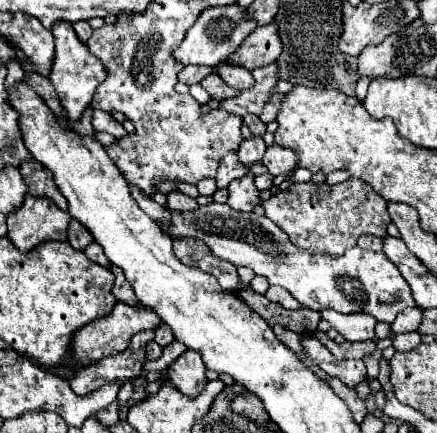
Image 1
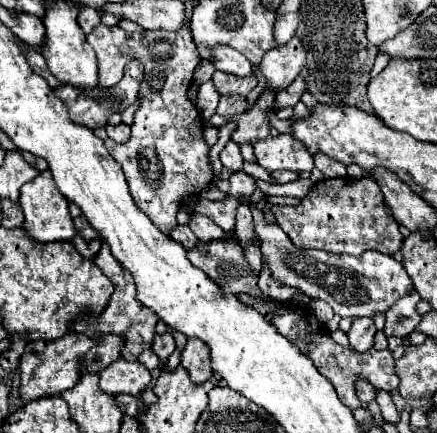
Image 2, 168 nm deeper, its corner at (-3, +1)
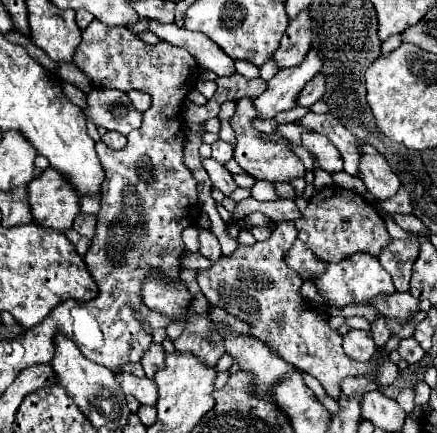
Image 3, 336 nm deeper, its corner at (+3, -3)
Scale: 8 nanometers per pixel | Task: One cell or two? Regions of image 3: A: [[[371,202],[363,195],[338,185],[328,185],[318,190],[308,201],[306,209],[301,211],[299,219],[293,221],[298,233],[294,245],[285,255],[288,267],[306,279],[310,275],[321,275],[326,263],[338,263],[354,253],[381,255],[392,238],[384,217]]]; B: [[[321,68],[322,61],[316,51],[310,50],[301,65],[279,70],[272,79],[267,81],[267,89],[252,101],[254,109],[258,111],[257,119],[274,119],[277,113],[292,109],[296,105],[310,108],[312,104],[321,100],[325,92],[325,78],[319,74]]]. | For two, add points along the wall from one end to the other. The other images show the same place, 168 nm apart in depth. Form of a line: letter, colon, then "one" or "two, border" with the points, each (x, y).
A: two, border (296, 238), (311, 251), (325, 263)
B: two, border (318, 74), (297, 93), (295, 99), (297, 104)

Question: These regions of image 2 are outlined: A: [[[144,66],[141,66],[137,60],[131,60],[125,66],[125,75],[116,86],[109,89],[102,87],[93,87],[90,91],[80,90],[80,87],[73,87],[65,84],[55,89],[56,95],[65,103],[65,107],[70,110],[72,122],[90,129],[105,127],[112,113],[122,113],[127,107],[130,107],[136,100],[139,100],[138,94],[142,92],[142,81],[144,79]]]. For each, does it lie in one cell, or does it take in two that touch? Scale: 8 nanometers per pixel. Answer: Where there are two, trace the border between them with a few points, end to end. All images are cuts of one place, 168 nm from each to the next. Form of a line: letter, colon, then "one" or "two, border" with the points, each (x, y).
A: one

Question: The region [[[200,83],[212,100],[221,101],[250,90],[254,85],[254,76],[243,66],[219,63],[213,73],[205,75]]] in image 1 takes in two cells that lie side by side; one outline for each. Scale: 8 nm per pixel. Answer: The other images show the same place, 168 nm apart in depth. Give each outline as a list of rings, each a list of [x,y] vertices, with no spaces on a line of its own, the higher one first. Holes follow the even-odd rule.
[[[219,63],[215,67],[216,74],[231,88],[240,92],[250,90],[254,85],[254,76],[249,70],[240,65]]]
[[[215,70],[212,74],[205,75],[205,78],[203,78],[203,81],[200,83],[204,90],[207,90],[207,93],[209,93],[209,97],[212,98],[212,100],[221,101],[234,98],[234,96],[240,94],[240,91],[236,88],[231,88],[228,84],[225,84],[220,76],[216,74]]]

